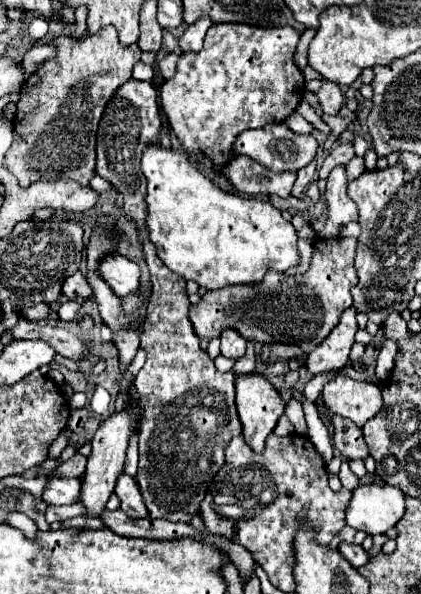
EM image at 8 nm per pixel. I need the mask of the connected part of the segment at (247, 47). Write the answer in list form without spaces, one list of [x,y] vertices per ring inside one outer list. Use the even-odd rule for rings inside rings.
[[[215,23],[205,35],[205,45],[199,53],[183,53],[173,79],[161,87],[161,107],[169,119],[173,133],[181,139],[187,155],[217,177],[235,157],[233,143],[241,131],[265,127],[267,123],[283,123],[299,105],[305,93],[305,79],[293,61],[299,31],[293,27],[261,29],[241,23]]]

